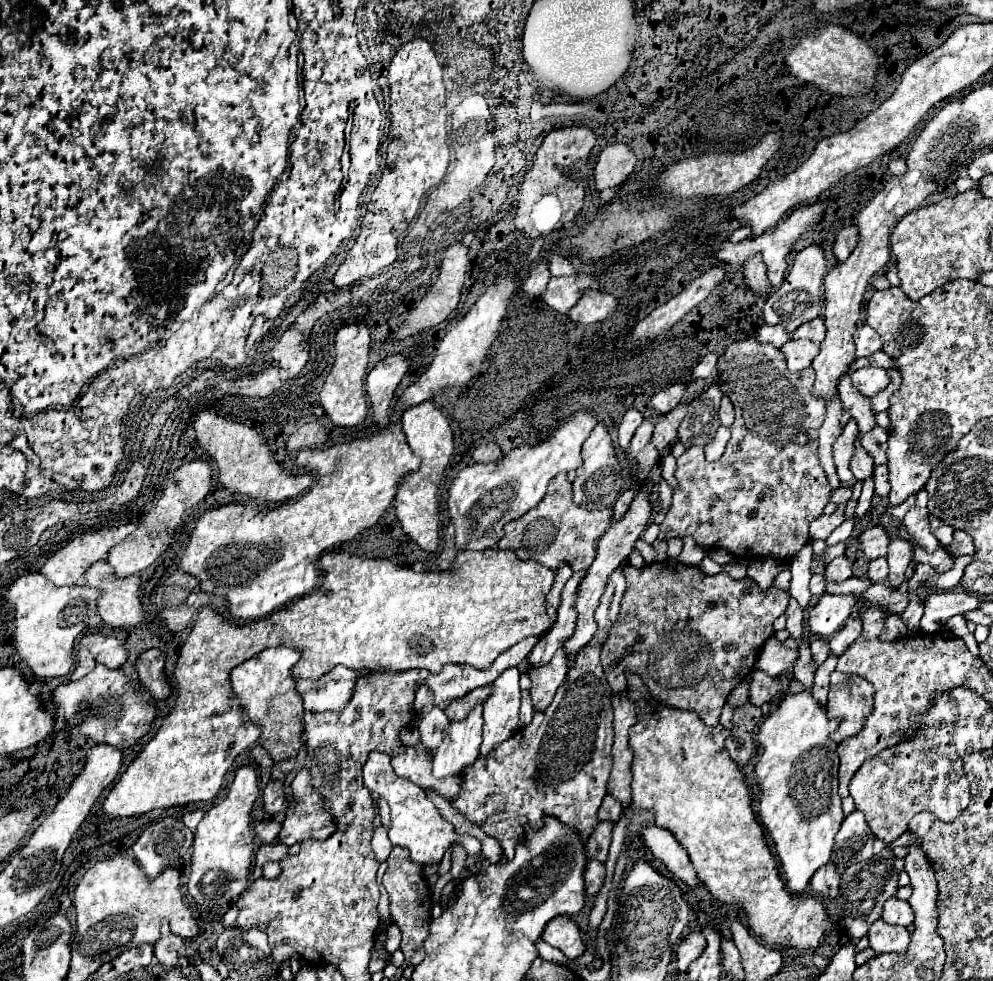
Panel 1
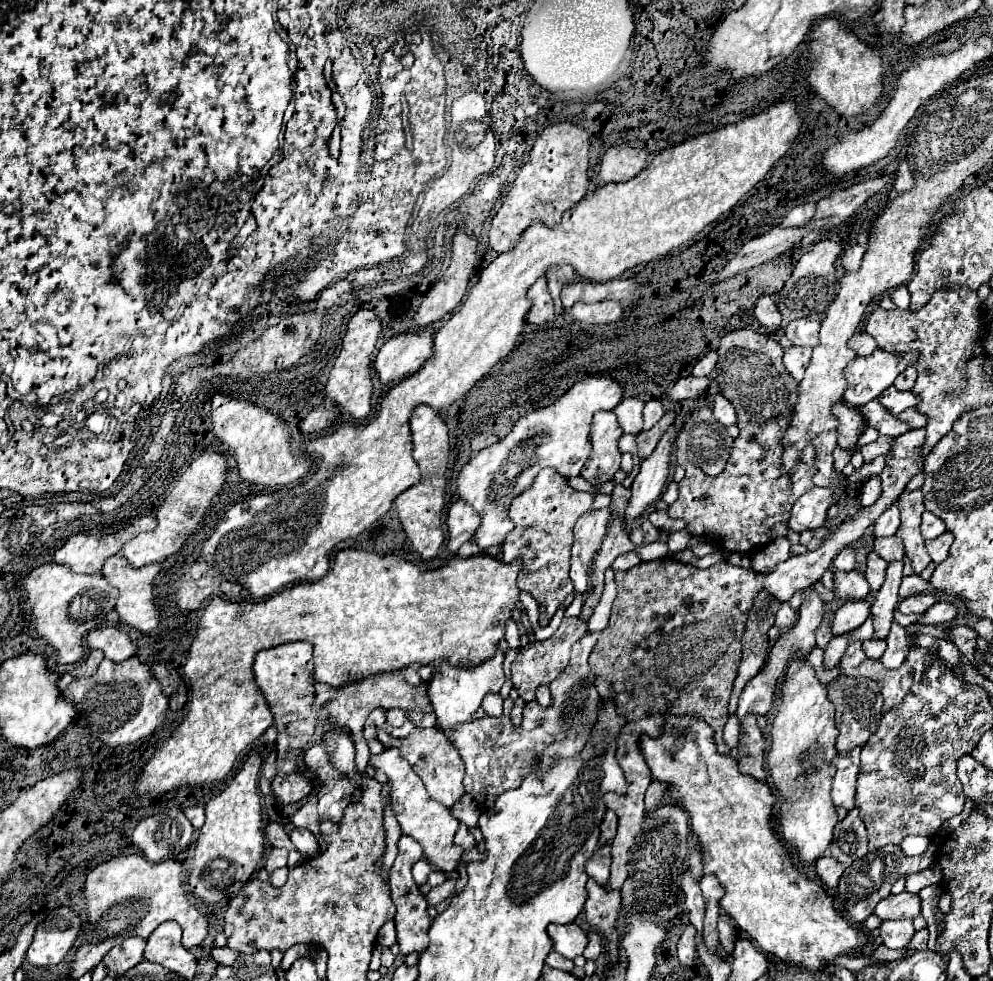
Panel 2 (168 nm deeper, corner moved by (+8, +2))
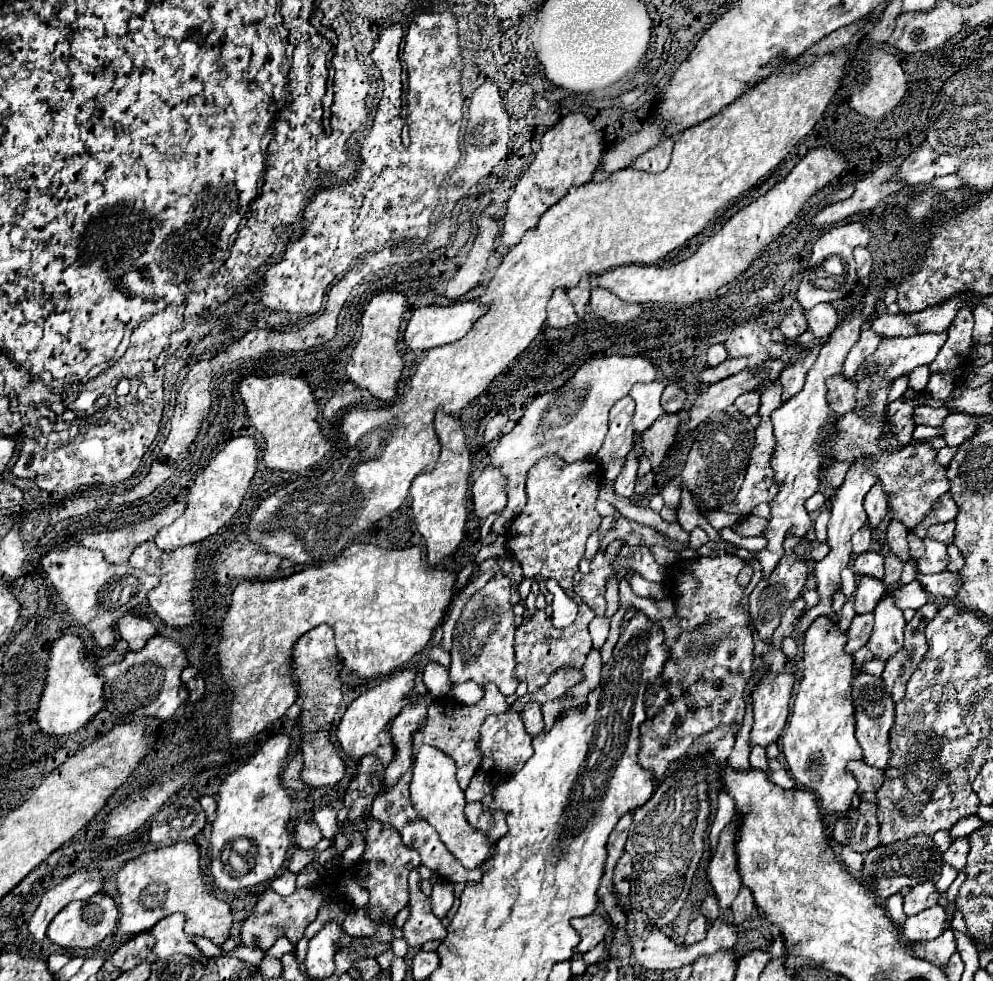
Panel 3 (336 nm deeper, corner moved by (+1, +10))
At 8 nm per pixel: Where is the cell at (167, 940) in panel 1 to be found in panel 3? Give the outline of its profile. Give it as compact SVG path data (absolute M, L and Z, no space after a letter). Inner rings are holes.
M171 914L165 916L161 922L157 922L151 928L151 934L155 936L155 948L153 954L161 960L173 956L173 954L189 954L193 958L199 958L197 946L191 942L191 938L183 930L185 916L183 914Z

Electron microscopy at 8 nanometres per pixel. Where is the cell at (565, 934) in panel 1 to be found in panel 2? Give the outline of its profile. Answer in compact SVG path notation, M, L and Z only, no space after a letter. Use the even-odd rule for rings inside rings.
M550 924L548 926L548 936L550 936L550 940L552 940L552 948L558 952L558 954L562 954L562 956L566 956L566 958L576 958L576 956L580 956L582 952L584 952L584 948L586 948L586 934L584 934L584 930L580 928L580 926L576 926L576 924Z

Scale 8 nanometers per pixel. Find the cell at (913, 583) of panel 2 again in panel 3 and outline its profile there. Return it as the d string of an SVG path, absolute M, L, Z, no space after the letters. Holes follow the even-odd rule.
M941 572L941 574L917 574L917 580L923 588L933 596L943 596L953 600L961 590L961 576L957 572Z

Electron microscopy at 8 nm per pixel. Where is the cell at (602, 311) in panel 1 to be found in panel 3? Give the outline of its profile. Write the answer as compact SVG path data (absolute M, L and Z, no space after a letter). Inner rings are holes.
M593 288L591 290L591 310L607 320L607 322L629 322L641 316L643 308L641 304L629 304L623 302L619 296L615 296L613 292L605 290L605 288Z

